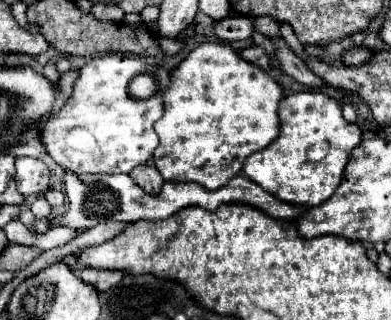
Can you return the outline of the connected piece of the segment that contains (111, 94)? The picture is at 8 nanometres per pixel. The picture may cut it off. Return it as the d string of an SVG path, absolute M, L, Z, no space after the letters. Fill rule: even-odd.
M122 54L92 58L80 68L80 76L64 106L44 120L38 140L58 166L74 174L128 174L132 168L146 164L156 150L152 126L164 114L162 92L168 88L168 82L168 70L148 66L140 58ZM138 74L150 74L156 82L156 92L150 100L136 100L128 94L128 84Z

